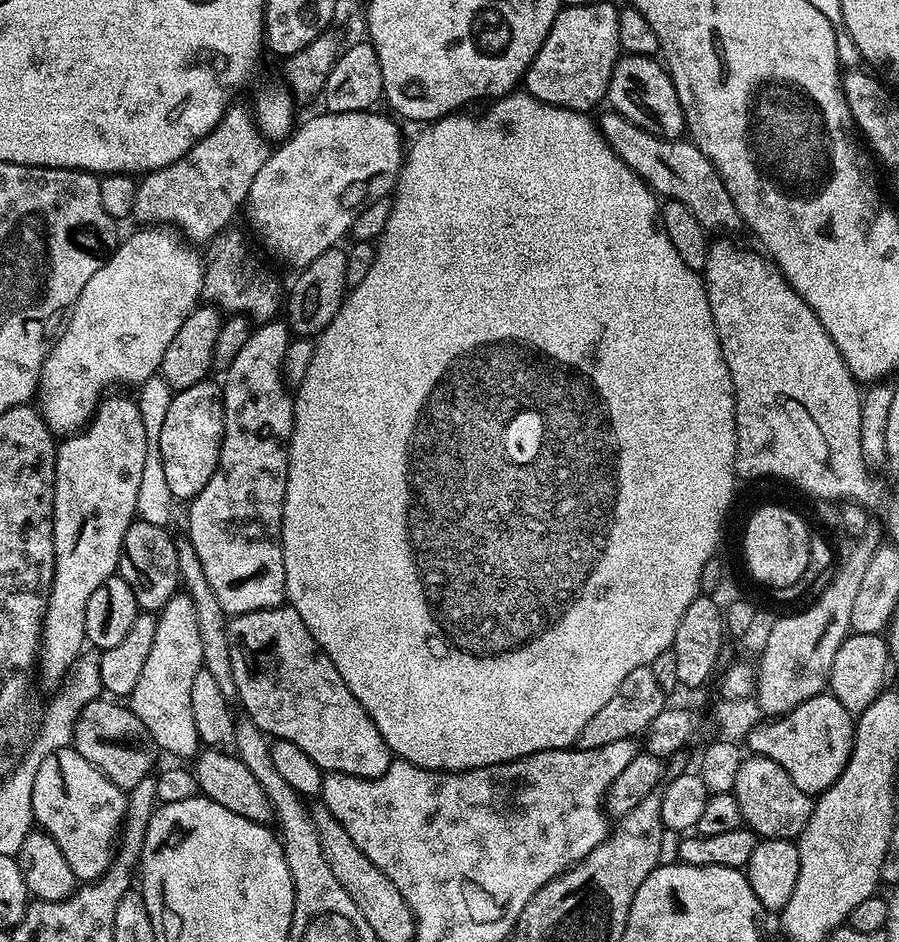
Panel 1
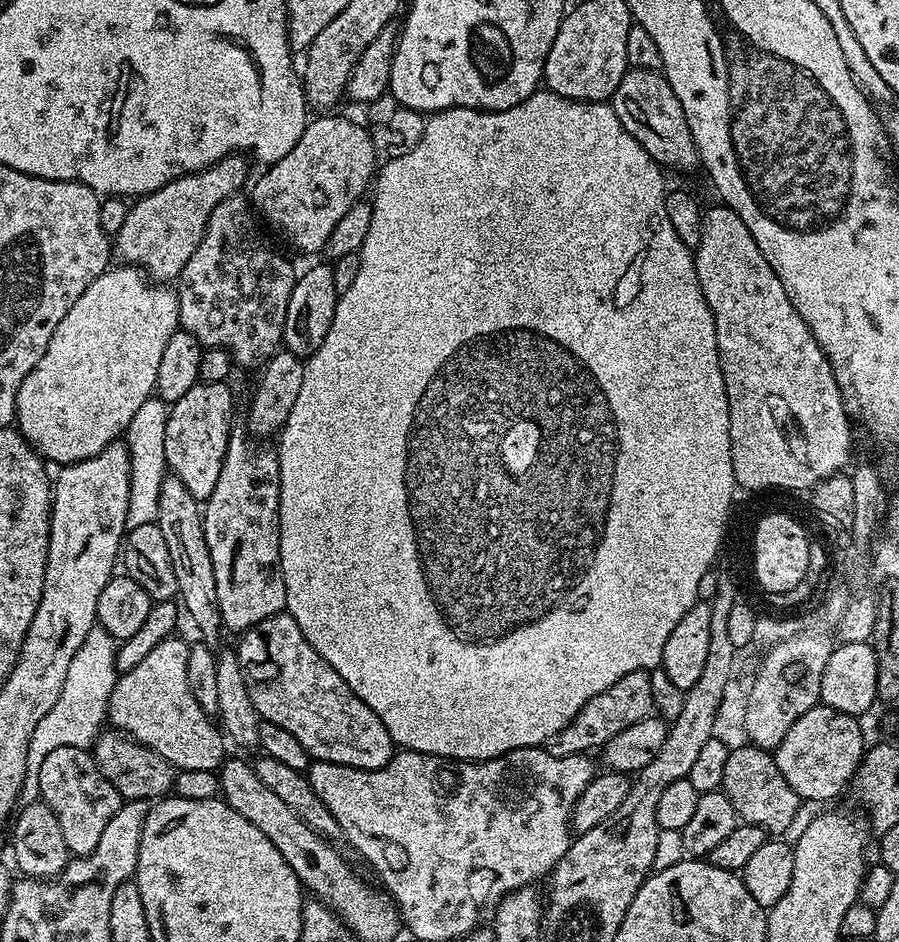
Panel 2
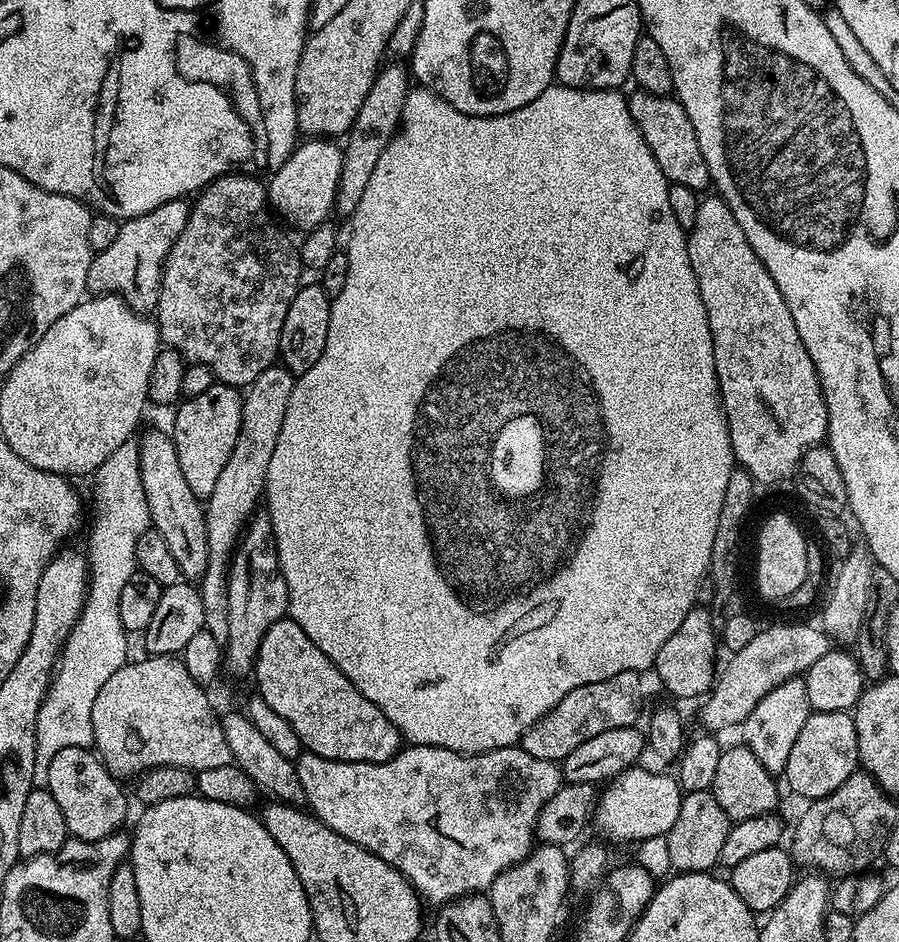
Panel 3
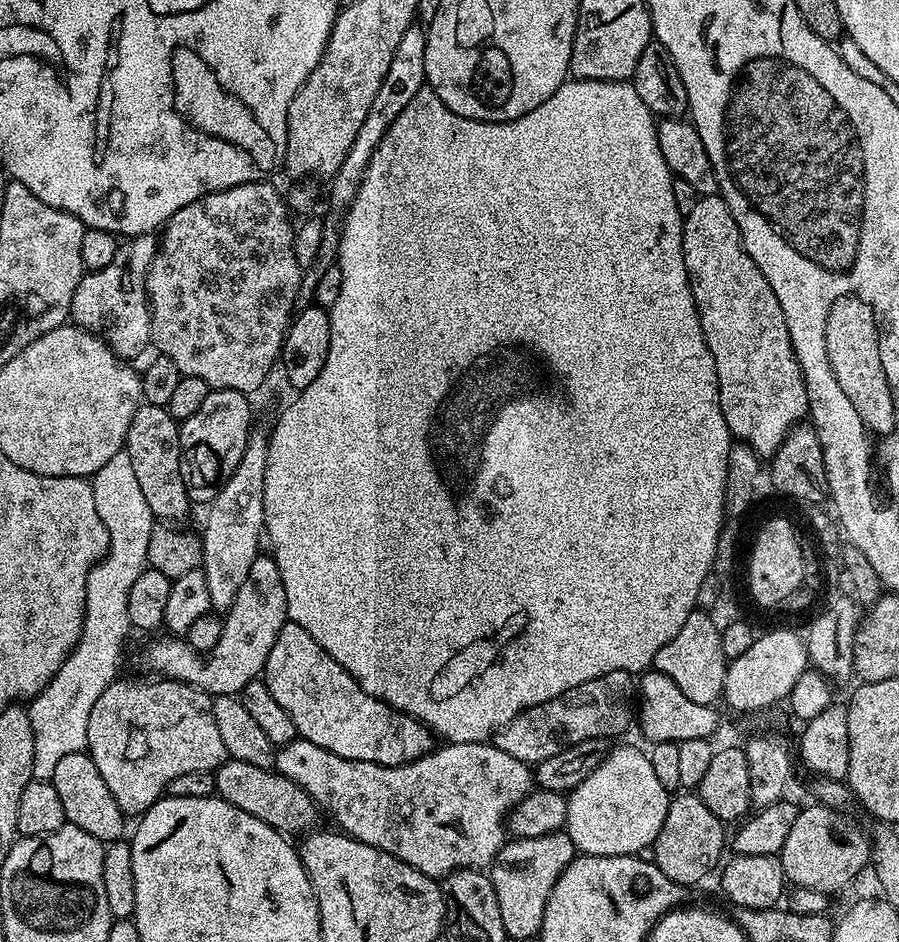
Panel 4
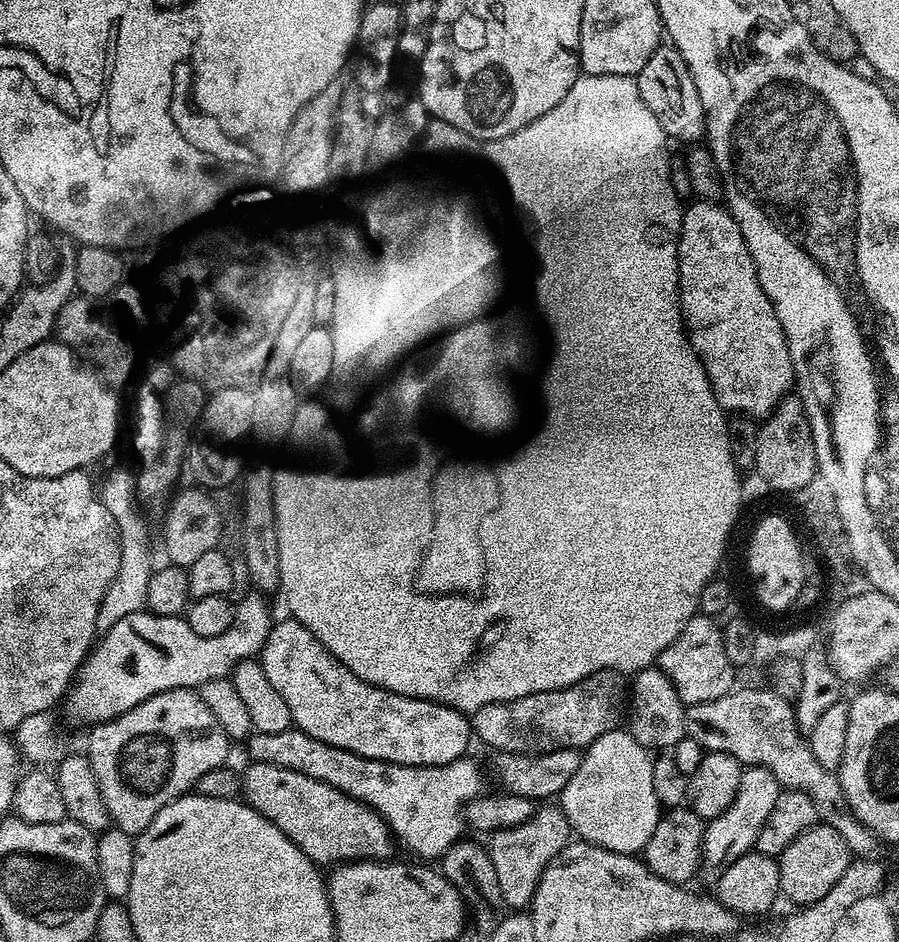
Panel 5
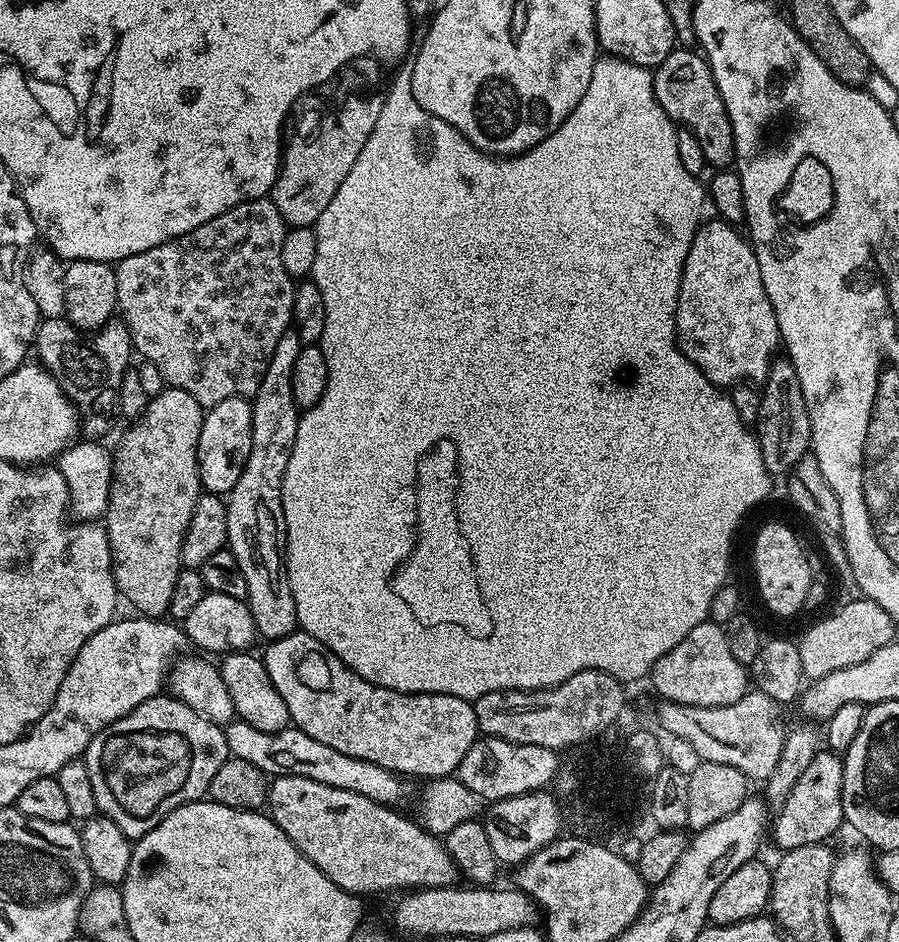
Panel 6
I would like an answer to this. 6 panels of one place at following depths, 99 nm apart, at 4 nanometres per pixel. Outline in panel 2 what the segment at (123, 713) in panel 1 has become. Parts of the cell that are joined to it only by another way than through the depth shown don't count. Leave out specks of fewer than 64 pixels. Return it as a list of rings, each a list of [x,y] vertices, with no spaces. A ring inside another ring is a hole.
[[[104,730],[94,745],[96,764],[102,774],[118,789],[125,801],[147,800],[155,802],[167,797],[175,789],[177,769],[162,754],[150,750],[144,744],[119,730]]]

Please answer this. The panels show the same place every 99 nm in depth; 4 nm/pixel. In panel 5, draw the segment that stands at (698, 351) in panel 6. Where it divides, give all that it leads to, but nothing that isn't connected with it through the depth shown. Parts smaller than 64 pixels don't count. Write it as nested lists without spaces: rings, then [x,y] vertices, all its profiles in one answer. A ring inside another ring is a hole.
[[[697,199],[695,203],[684,208],[684,221],[680,227],[680,313],[684,315],[684,326],[688,333],[688,340],[692,344],[692,349],[698,354],[698,358],[710,378],[710,386],[725,413],[767,418],[794,388],[794,373],[788,349],[788,339],[782,330],[782,322],[778,322],[778,314],[774,314],[774,306],[770,302],[770,298],[766,298],[766,290],[762,290],[762,282],[756,273],[756,264],[752,260],[752,255],[748,253],[748,247],[742,238],[742,230],[738,226],[738,222],[727,207],[721,206],[719,203],[701,199]]]

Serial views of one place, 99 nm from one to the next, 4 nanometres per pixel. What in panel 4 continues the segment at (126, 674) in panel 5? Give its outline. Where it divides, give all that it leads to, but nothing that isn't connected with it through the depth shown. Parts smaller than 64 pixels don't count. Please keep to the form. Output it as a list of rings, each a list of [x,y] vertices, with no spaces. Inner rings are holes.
[[[271,555],[257,556],[223,622],[222,638],[218,638],[218,646],[209,652],[195,652],[184,638],[150,641],[144,652],[145,666],[157,677],[189,684],[213,698],[239,696],[246,682],[263,673],[274,638],[278,638],[278,630],[289,623],[286,586],[282,586],[282,574],[278,574],[278,566]]]

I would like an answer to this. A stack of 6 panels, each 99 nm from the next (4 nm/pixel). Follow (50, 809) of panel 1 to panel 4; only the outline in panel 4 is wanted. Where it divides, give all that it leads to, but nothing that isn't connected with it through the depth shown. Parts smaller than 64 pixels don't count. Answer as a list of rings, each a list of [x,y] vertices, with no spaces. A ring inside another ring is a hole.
[[[87,751],[66,754],[66,758],[61,758],[54,769],[51,782],[54,790],[58,790],[58,799],[62,802],[67,823],[78,826],[78,830],[86,830],[86,834],[94,834],[94,838],[105,842],[119,840],[125,835],[124,812],[118,802],[114,802],[114,794],[110,794],[102,774],[98,774],[98,766],[94,766]]]

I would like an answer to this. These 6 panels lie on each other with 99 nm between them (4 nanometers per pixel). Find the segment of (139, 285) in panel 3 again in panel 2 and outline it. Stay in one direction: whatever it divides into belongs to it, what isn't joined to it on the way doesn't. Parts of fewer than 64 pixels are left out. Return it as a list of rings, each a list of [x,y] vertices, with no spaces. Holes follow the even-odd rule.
[[[240,154],[224,156],[201,172],[174,178],[166,182],[166,186],[139,197],[129,207],[125,224],[114,237],[115,259],[143,270],[153,281],[175,281],[186,262],[190,262],[190,254],[198,250],[198,242],[202,242],[214,206],[241,191],[244,175],[248,172],[247,162]]]

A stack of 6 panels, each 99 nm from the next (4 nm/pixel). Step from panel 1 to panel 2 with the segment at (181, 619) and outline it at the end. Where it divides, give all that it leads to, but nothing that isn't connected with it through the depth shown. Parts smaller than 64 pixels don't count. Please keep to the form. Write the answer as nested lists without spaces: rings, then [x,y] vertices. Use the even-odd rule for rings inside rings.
[[[173,634],[167,640],[160,640],[146,658],[134,666],[134,670],[117,675],[116,685],[110,694],[107,719],[113,729],[119,730],[146,745],[150,750],[162,754],[172,763],[173,768],[189,772],[190,770],[206,770],[216,772],[226,759],[224,744],[226,736],[214,723],[213,717],[204,712],[198,704],[190,688],[190,678],[187,674],[189,641],[179,640],[179,635]]]

